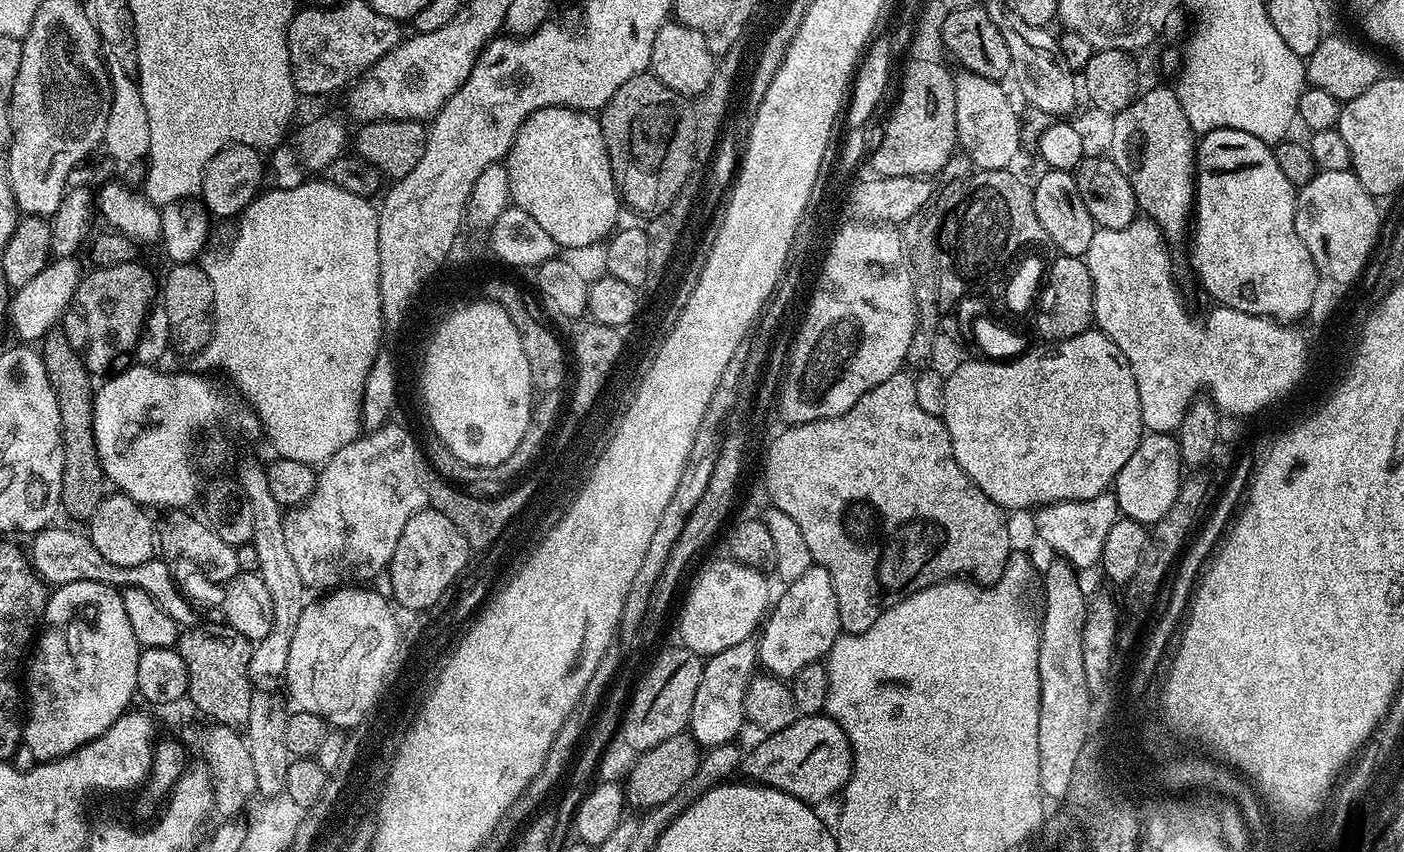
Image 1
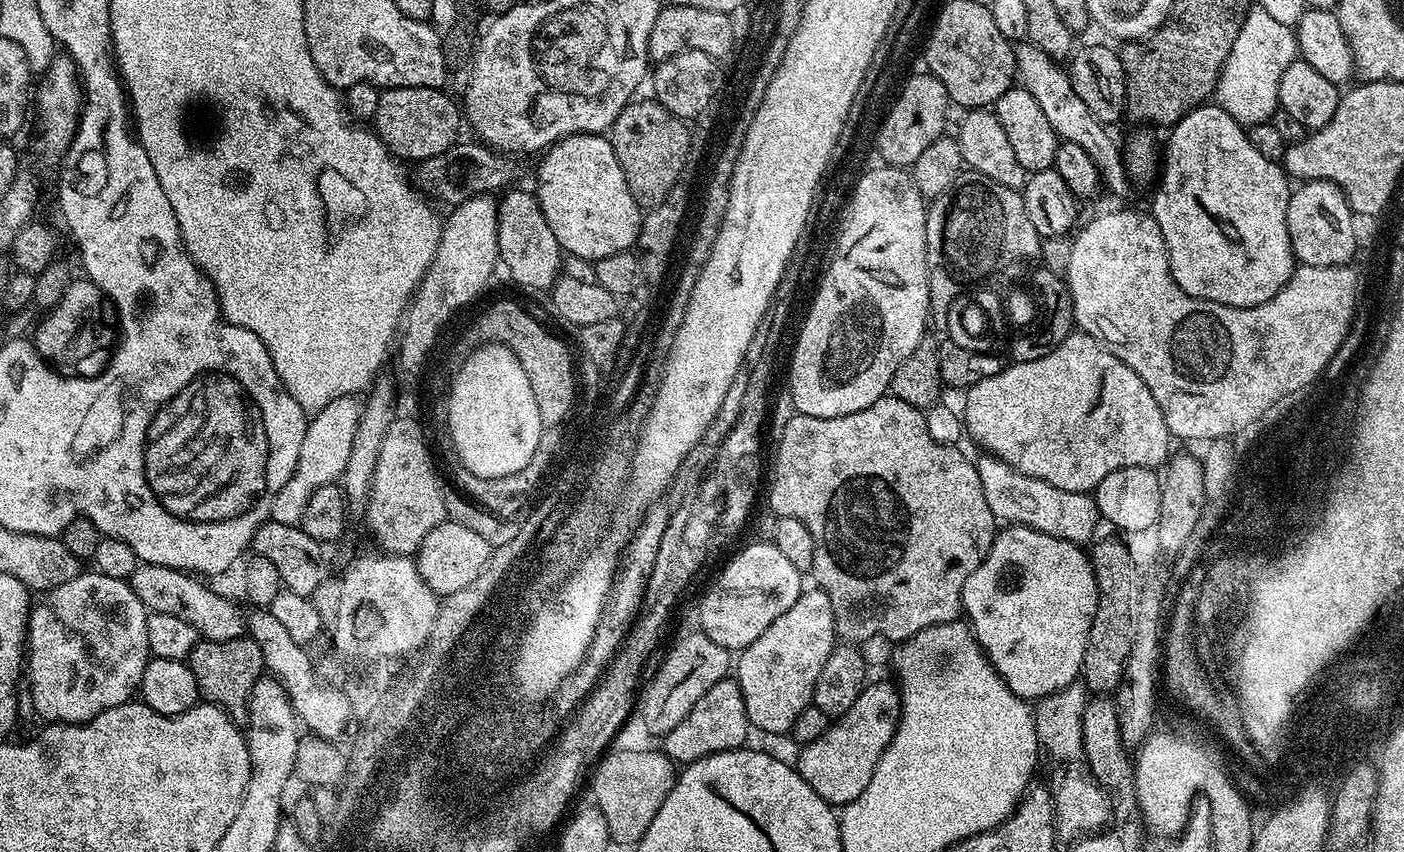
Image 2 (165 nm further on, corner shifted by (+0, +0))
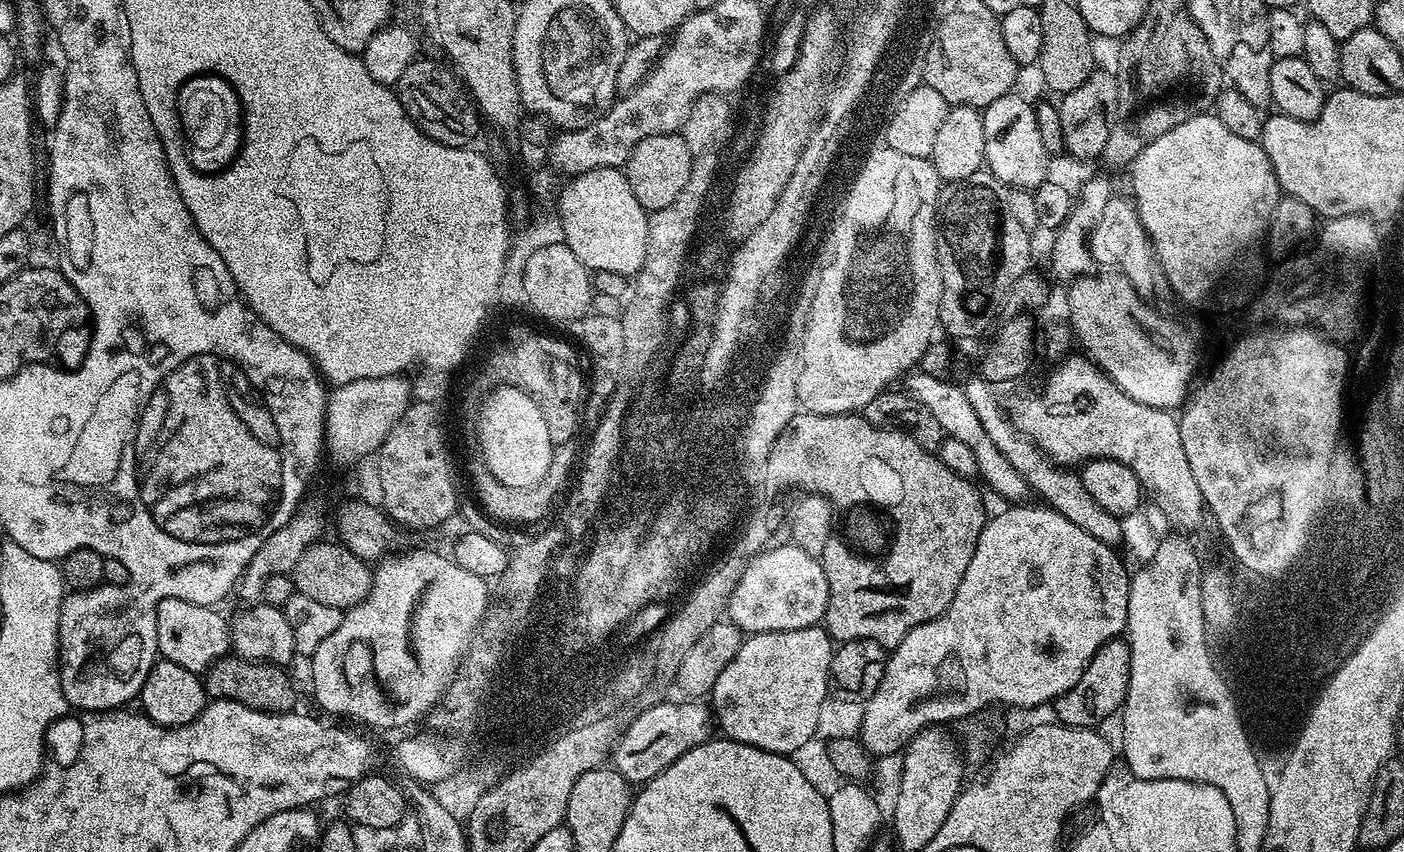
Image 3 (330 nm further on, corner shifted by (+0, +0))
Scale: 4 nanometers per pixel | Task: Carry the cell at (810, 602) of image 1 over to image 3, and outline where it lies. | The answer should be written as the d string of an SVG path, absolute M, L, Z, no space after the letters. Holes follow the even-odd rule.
M827 627L785 632L753 632L710 693L715 723L725 737L767 752L788 756L817 737L818 710L829 699L829 676L834 641Z

